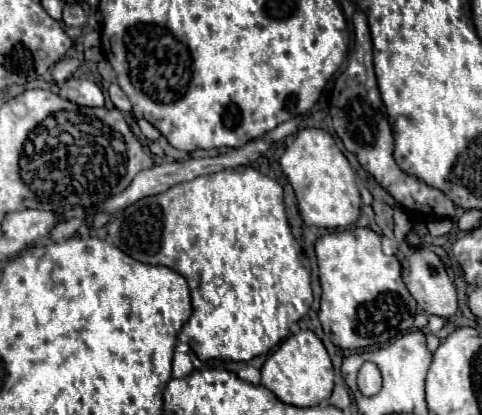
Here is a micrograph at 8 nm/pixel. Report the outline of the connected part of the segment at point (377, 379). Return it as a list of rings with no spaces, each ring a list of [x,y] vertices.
[[[365,363],[359,369],[357,385],[359,385],[359,391],[363,395],[367,395],[367,397],[379,393],[381,391],[381,373],[379,373],[379,367],[375,363]]]

